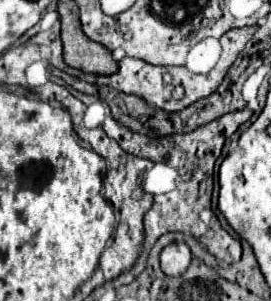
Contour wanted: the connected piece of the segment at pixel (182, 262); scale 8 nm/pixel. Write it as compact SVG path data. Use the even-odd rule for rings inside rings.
M172 242L168 244L160 254L160 266L162 272L168 276L180 276L190 266L192 252L184 242Z

